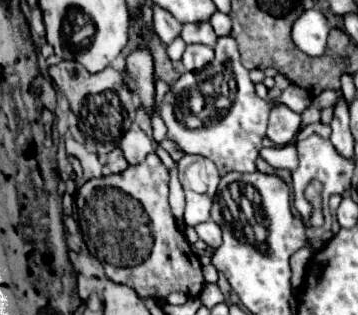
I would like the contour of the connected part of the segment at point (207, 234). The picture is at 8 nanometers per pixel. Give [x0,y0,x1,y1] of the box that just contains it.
[195,221,221,249]

